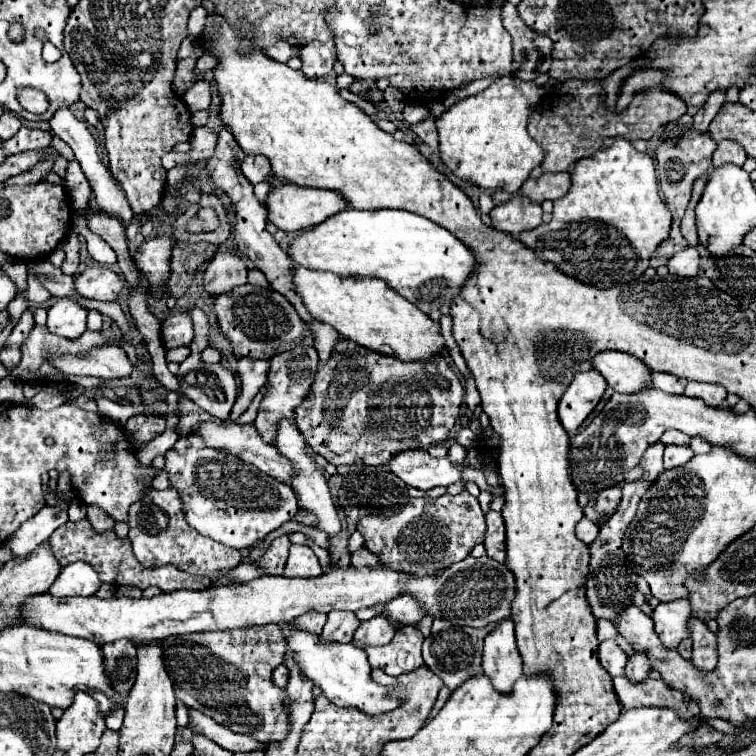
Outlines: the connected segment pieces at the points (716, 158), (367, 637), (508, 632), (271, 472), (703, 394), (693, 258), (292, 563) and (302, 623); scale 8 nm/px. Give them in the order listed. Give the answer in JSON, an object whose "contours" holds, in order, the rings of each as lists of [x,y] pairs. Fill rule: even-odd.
{"contours":[[[[722,140],[722,144],[718,144],[718,148],[716,148],[714,156],[712,156],[714,166],[722,166],[726,162],[742,166],[744,160],[746,160],[746,152],[742,152],[742,146],[734,144],[732,140]]],[[[376,616],[372,620],[366,620],[360,624],[358,632],[354,634],[354,644],[356,646],[382,646],[388,644],[394,638],[394,626],[384,618],[384,616]]],[[[502,620],[498,622],[484,640],[482,654],[484,674],[492,678],[492,684],[498,692],[510,692],[512,684],[524,674],[522,672],[522,656],[516,648],[514,622]]],[[[202,420],[196,424],[198,430],[196,430],[196,436],[202,436],[204,444],[208,448],[214,448],[214,450],[220,450],[220,452],[226,452],[226,454],[232,454],[232,456],[238,456],[242,462],[248,462],[248,464],[254,464],[258,470],[266,472],[268,476],[274,476],[276,480],[280,482],[286,482],[290,484],[290,476],[292,476],[292,466],[288,464],[288,460],[284,460],[278,450],[264,442],[262,436],[258,434],[258,430],[254,428],[254,424],[236,424],[236,422],[218,422],[218,420]]],[[[688,382],[684,394],[702,398],[708,406],[722,406],[728,396],[726,388],[720,388],[718,384],[698,384],[698,382]]],[[[684,248],[676,252],[668,262],[668,270],[670,274],[676,274],[676,276],[698,276],[700,256],[696,248]]],[[[292,544],[284,576],[288,576],[288,578],[314,578],[320,574],[322,574],[322,568],[320,568],[318,558],[312,552],[312,548]]],[[[306,612],[296,618],[296,626],[300,630],[308,630],[308,632],[316,632],[316,634],[322,632],[324,624],[326,624],[326,614],[322,614],[322,612]]]]}

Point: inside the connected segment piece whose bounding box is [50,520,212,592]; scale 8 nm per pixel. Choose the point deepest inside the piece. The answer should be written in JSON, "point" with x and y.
{"point":[113,559]}

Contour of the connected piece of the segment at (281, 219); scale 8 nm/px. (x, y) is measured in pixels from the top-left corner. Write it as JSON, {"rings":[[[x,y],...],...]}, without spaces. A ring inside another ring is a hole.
{"rings":[[[286,184],[282,188],[274,188],[272,194],[266,200],[266,208],[268,208],[268,218],[270,222],[274,222],[278,228],[282,230],[304,230],[304,228],[312,228],[320,222],[324,222],[326,218],[334,216],[336,212],[342,212],[344,208],[348,208],[346,198],[334,190],[322,190],[322,188],[302,188],[296,184]]]}

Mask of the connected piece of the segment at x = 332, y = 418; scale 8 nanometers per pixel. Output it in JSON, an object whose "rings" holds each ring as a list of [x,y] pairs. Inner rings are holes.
{"rings":[[[340,338],[332,356],[326,362],[320,360],[314,384],[294,418],[310,448],[330,464],[358,464],[362,460],[368,466],[382,466],[406,448],[442,444],[456,424],[464,394],[462,380],[442,354],[430,360],[402,362]]]}

